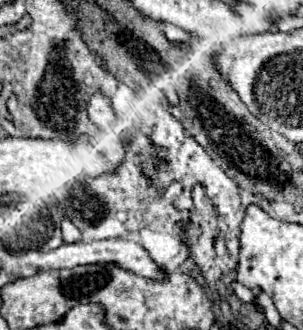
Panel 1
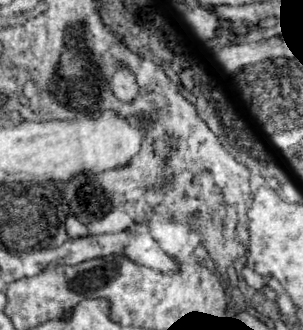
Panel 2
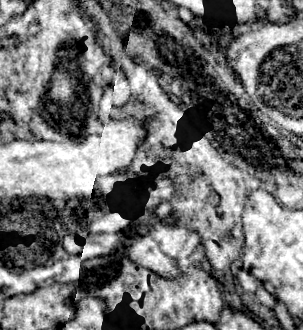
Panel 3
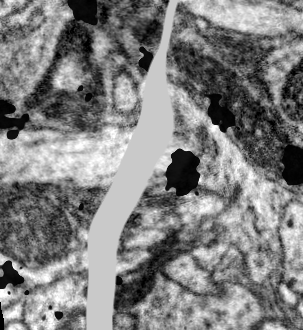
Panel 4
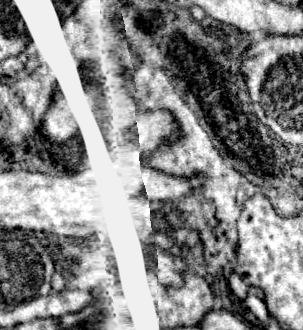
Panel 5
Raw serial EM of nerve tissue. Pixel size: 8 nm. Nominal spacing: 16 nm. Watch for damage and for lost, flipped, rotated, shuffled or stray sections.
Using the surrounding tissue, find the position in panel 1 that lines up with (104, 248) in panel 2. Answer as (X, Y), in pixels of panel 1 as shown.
(97, 254)

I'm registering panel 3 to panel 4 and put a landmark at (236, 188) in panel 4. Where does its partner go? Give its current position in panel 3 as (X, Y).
(197, 172)

